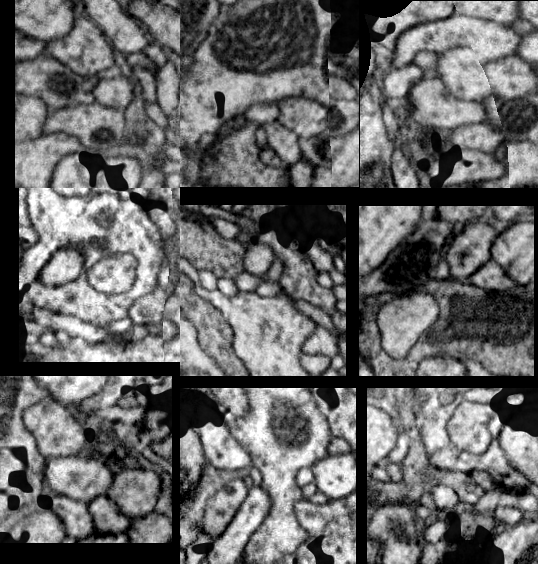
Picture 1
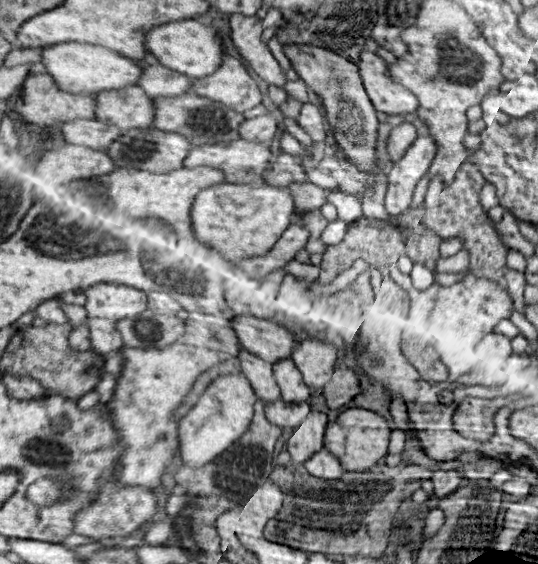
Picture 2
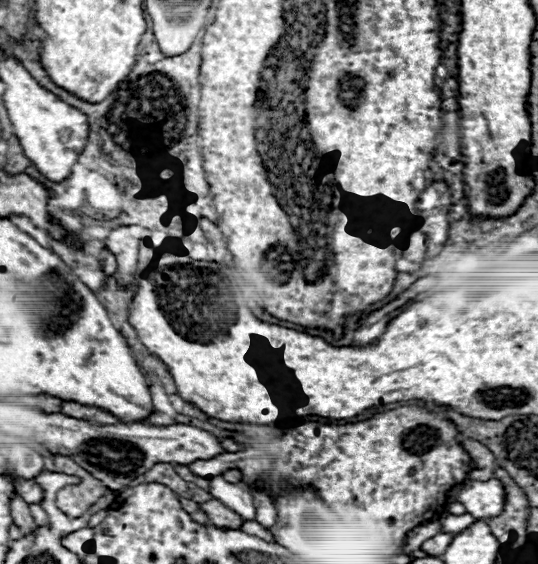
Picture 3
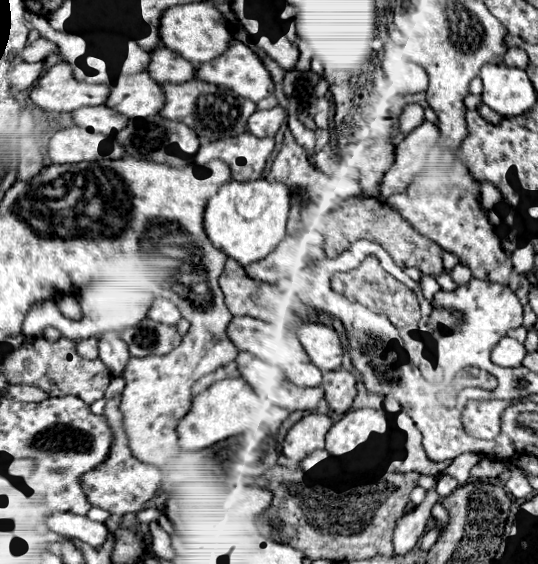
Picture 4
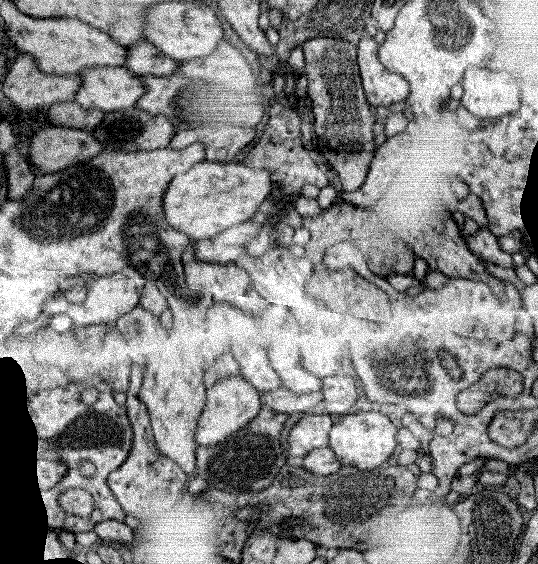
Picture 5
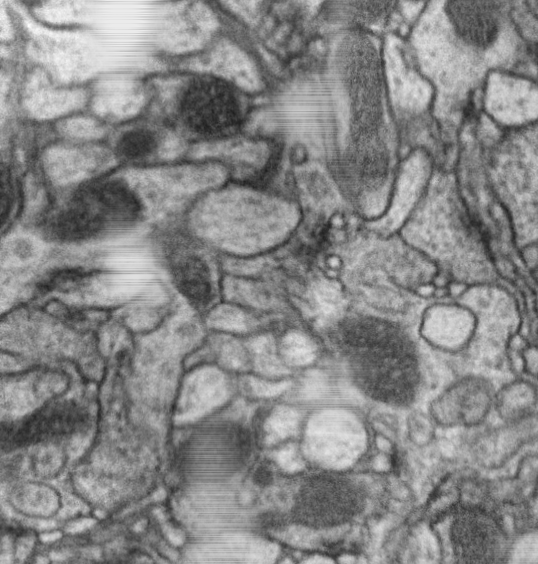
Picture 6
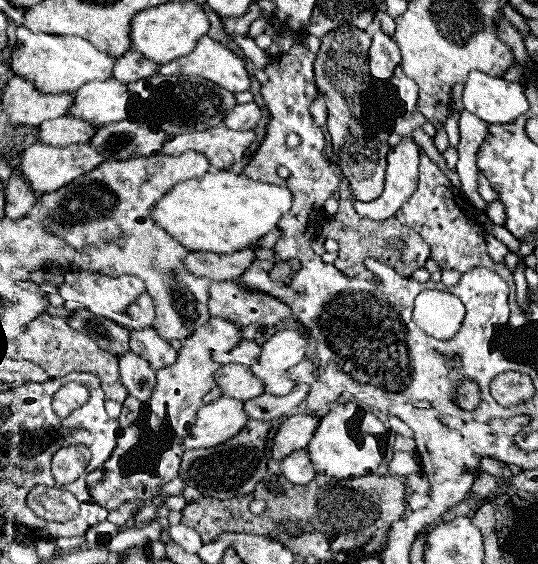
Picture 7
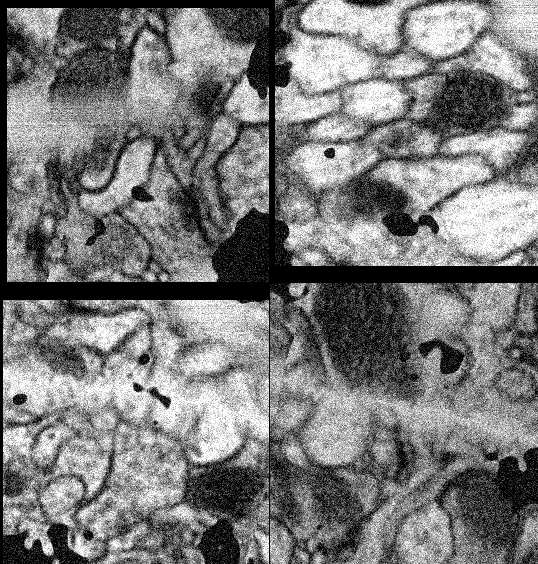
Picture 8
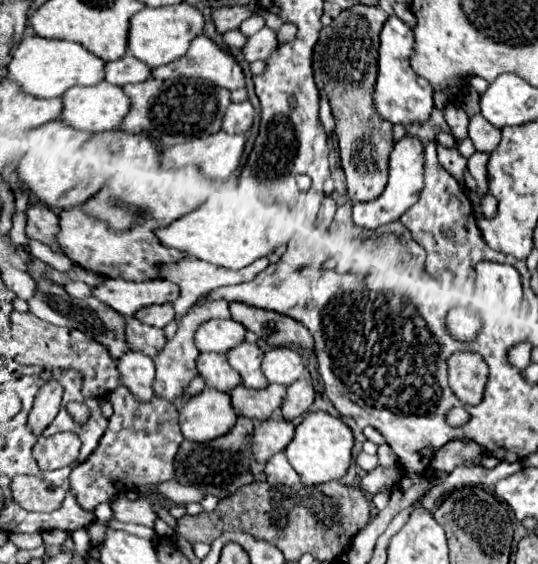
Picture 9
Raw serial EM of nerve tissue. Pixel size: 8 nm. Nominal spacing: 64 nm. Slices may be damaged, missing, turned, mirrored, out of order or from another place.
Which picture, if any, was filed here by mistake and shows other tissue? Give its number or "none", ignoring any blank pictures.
3

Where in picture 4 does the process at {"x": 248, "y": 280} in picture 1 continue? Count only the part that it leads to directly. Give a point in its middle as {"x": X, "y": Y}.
{"x": 461, "y": 274}

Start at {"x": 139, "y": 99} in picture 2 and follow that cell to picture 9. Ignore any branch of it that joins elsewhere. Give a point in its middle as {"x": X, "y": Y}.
{"x": 102, "y": 108}

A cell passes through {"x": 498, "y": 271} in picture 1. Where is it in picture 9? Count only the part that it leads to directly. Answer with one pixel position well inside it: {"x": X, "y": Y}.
{"x": 279, "y": 466}

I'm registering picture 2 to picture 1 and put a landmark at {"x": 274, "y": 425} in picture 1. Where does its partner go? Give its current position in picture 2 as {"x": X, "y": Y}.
{"x": 440, "y": 68}

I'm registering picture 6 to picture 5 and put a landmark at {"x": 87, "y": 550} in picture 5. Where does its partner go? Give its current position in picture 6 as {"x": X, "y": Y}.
{"x": 51, "y": 548}

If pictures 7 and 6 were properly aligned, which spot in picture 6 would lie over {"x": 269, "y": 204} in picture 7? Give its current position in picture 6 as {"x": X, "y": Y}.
{"x": 279, "y": 219}

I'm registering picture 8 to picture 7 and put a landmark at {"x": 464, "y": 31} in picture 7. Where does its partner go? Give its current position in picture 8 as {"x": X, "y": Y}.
{"x": 244, "y": 30}

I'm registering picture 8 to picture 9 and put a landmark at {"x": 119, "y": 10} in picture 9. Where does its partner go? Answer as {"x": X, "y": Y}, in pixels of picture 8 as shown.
{"x": 388, "y": 6}

